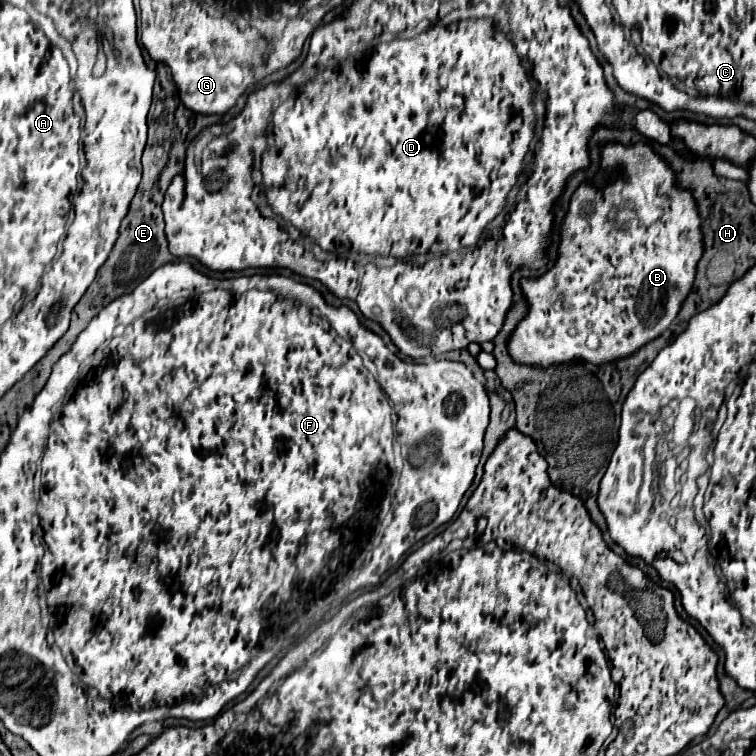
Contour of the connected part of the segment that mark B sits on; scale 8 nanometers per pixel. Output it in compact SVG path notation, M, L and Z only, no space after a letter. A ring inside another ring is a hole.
M620 142L602 144L600 166L616 170L618 164L620 176L612 184L582 182L572 194L560 230L556 264L538 278L520 280L528 314L514 328L512 336L508 336L508 354L518 364L550 368L570 360L586 360L594 366L604 366L612 360L632 356L632 352L638 352L644 344L656 340L656 336L662 336L670 328L690 294L696 278L696 266L704 254L704 234L700 228L702 220L692 192L676 188L676 172L672 172L672 168L668 168L668 164L664 164L664 160L660 160L654 148L646 142L628 146ZM612 222L626 224L612 228Z

